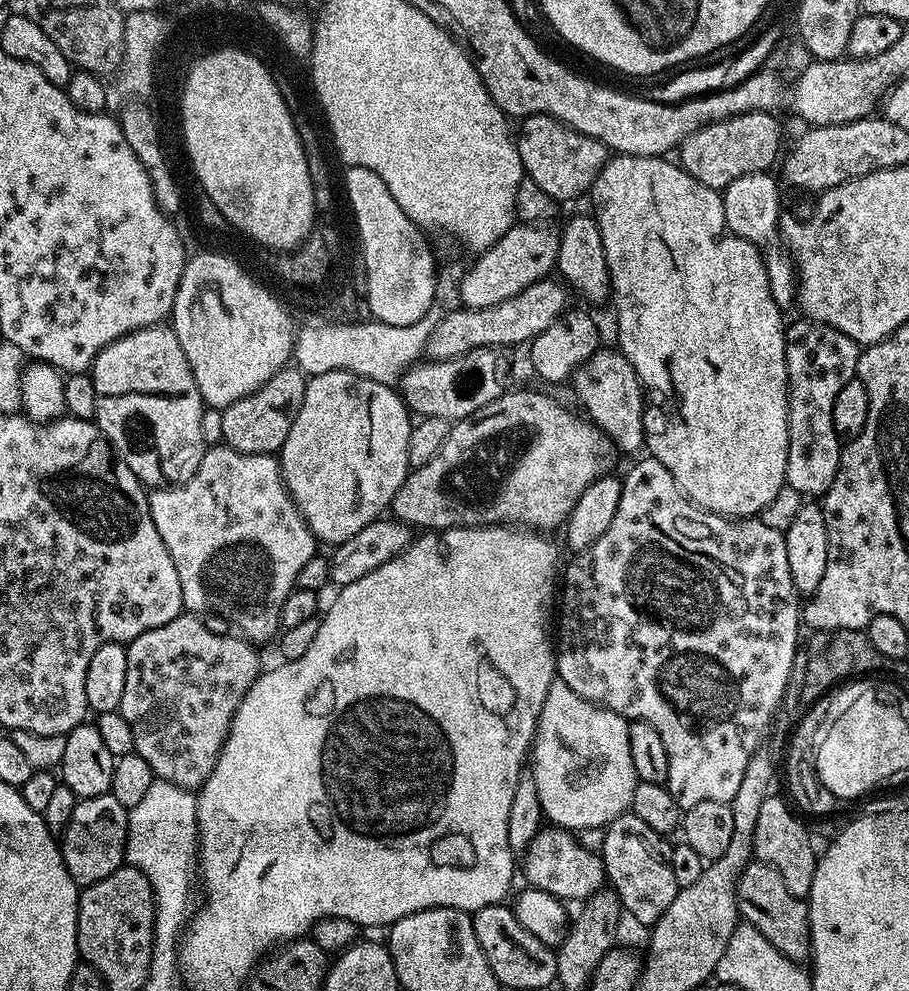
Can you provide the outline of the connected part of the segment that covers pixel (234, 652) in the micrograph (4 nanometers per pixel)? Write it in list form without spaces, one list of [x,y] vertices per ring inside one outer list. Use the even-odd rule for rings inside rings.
[[[181,614],[166,626],[151,628],[131,640],[126,654],[126,687],[118,709],[134,734],[135,752],[146,758],[153,777],[189,790],[200,789],[210,778],[234,714],[262,671],[257,645],[251,640],[239,634],[223,636],[200,620],[196,614]]]

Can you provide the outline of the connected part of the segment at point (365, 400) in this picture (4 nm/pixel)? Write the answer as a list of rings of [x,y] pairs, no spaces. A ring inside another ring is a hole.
[[[340,369],[330,370],[329,373],[312,376],[306,386],[306,398],[302,398],[302,410],[298,410],[298,418],[294,418],[294,426],[290,426],[290,434],[286,434],[286,442],[280,448],[278,459],[280,461],[280,476],[284,479],[284,485],[292,495],[292,500],[298,506],[302,518],[308,524],[312,535],[321,545],[335,546],[354,538],[358,530],[370,526],[376,520],[381,519],[389,511],[394,494],[398,494],[398,486],[408,477],[408,443],[414,420],[410,415],[410,409],[404,402],[395,387],[379,384],[370,378],[360,377],[358,374],[343,372]]]

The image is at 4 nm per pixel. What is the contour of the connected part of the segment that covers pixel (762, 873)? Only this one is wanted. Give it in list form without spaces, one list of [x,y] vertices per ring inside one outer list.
[[[753,859],[752,863],[744,867],[736,883],[736,909],[747,923],[753,924],[764,935],[770,946],[782,950],[786,958],[804,962],[811,957],[812,935],[808,905],[801,897],[790,894],[786,882],[782,882],[782,874],[778,874],[774,866]]]

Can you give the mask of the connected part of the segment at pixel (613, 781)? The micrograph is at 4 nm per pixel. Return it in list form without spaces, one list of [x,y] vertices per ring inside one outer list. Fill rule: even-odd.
[[[558,678],[546,690],[546,702],[542,702],[540,717],[536,720],[536,739],[532,742],[530,771],[534,786],[538,786],[538,802],[542,802],[544,819],[549,825],[567,828],[579,834],[588,828],[607,828],[614,818],[624,815],[632,807],[634,790],[638,783],[634,770],[634,758],[630,758],[629,721],[604,708],[601,704],[574,694],[566,682]]]

